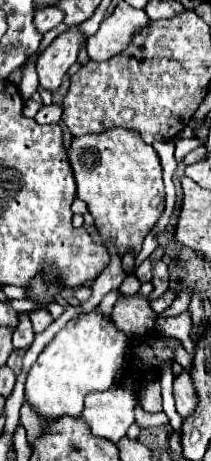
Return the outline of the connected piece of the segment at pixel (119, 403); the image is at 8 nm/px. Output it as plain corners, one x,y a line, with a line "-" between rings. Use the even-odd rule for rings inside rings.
123,383
109,387
103,393
87,395
81,419
91,427
91,433
109,441
119,441
135,421
135,395

